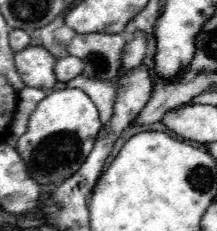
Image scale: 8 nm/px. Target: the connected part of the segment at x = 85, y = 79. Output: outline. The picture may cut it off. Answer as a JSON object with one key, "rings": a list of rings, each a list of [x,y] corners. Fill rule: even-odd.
{"rings":[[[82,74],[82,76],[76,76],[74,80],[70,80],[66,86],[80,88],[80,90],[84,90],[92,98],[92,102],[96,104],[96,108],[100,112],[100,122],[102,122],[102,128],[100,128],[100,132],[98,132],[96,138],[104,138],[106,124],[112,118],[112,106],[114,106],[116,94],[120,90],[120,82],[118,80],[90,78],[90,76]]]}

